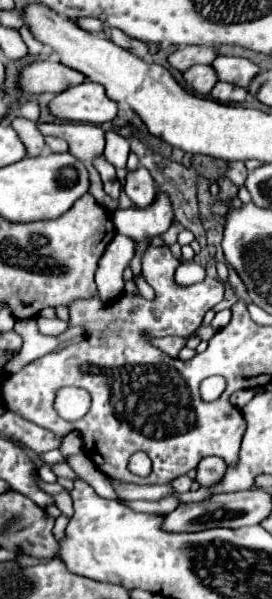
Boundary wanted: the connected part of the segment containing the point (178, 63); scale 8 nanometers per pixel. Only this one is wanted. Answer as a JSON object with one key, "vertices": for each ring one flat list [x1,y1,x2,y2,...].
{"vertices":[[185,46,181,50,175,50,169,56,169,62,173,68,185,72,195,64,211,64,217,58,217,50,213,46]]}

